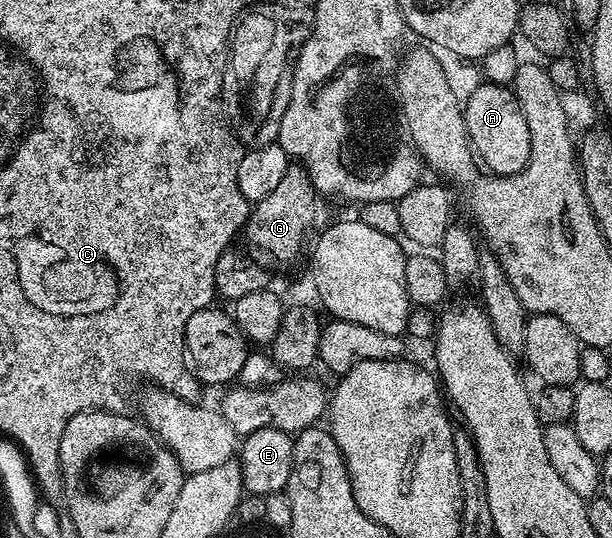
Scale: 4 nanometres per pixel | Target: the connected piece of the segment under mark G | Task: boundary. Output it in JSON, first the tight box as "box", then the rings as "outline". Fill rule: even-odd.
{"box":[244,165,316,263],"outline":[[[291,165],[280,180],[280,185],[276,185],[268,197],[253,204],[244,226],[247,241],[278,263],[292,262],[301,253],[302,246],[306,243],[306,234],[314,223],[314,199],[316,200],[316,192],[306,172],[301,166]]]}

